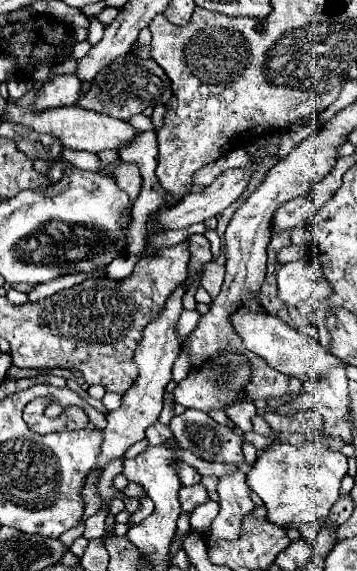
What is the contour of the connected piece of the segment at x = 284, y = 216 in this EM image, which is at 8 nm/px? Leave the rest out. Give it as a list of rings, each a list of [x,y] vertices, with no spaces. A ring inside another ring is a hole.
[[[298,196],[286,204],[282,204],[272,218],[272,232],[286,232],[296,228],[298,224],[302,224],[304,220],[308,220],[310,216],[314,216],[314,206],[312,202],[308,202],[304,196]]]

